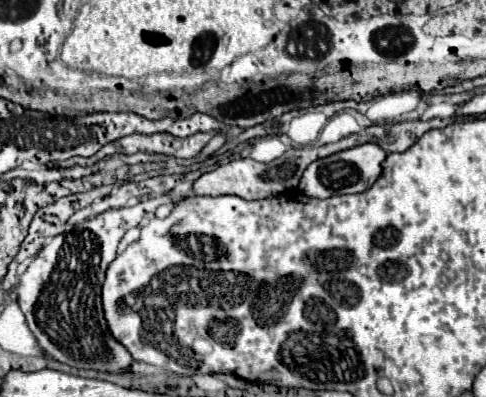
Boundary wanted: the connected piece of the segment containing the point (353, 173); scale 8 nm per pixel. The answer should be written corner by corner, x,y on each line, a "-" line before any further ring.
361,144
359,148
351,148
347,152
337,152
335,156
315,160
303,174
299,190
313,198
331,198
337,194
361,194
369,190
381,176
385,158
387,152
383,152
383,148
379,148
377,144

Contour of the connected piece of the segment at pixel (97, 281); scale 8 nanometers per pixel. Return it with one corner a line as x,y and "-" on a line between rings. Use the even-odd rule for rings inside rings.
161,194
147,198
133,208
111,210
93,220
79,222
71,232
51,238
51,242
35,256
19,278
17,300
27,316
29,328
39,340
47,356
75,368
91,368
105,372
125,372
133,364
131,354
113,340
101,308
101,284
105,270
115,258
117,244
129,228
139,226
145,214
155,212
161,204
177,204
185,196

